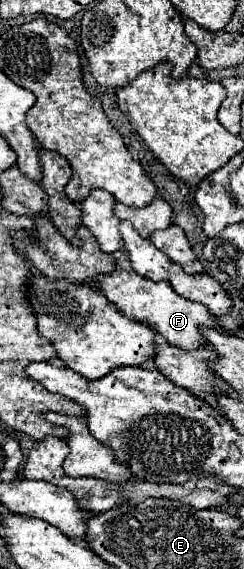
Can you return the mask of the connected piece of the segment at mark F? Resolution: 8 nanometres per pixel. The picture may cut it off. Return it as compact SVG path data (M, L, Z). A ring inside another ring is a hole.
M117 255L115 271L111 275L103 275L99 285L101 285L103 295L111 303L115 303L121 309L123 315L127 315L127 317L131 317L135 321L143 321L143 323L151 325L171 345L185 347L185 349L199 349L199 347L209 345L207 339L203 339L203 335L199 333L199 327L209 327L209 329L227 333L227 329L223 329L219 325L219 321L207 311L207 307L177 295L167 281L155 283L155 281L147 281L147 279L139 277L131 269L131 263L129 263L127 255Z

